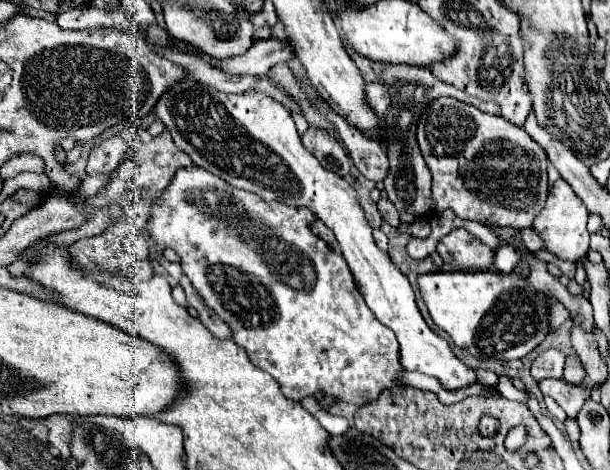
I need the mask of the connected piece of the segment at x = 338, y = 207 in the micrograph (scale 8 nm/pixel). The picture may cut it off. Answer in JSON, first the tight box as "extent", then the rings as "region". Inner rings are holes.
{"extent":[154,79,474,389],"region":[[[186,79],[160,97],[154,113],[172,133],[178,149],[188,153],[194,165],[204,167],[238,189],[258,193],[266,201],[314,209],[318,219],[334,231],[342,245],[342,255],[348,261],[366,305],[380,323],[394,331],[400,343],[400,365],[404,371],[436,377],[446,389],[460,389],[474,383],[474,373],[422,319],[408,279],[390,257],[376,247],[372,227],[364,217],[354,189],[342,177],[324,169],[318,159],[304,149],[290,111],[258,91],[228,95],[204,89],[200,83]]]}

